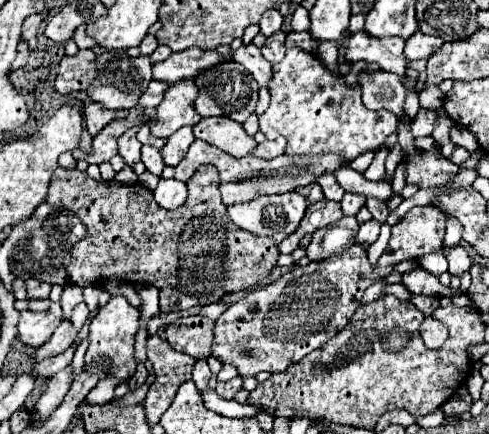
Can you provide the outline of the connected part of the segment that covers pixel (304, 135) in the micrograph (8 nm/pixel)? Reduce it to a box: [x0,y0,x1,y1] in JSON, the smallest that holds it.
[259,49,397,163]

